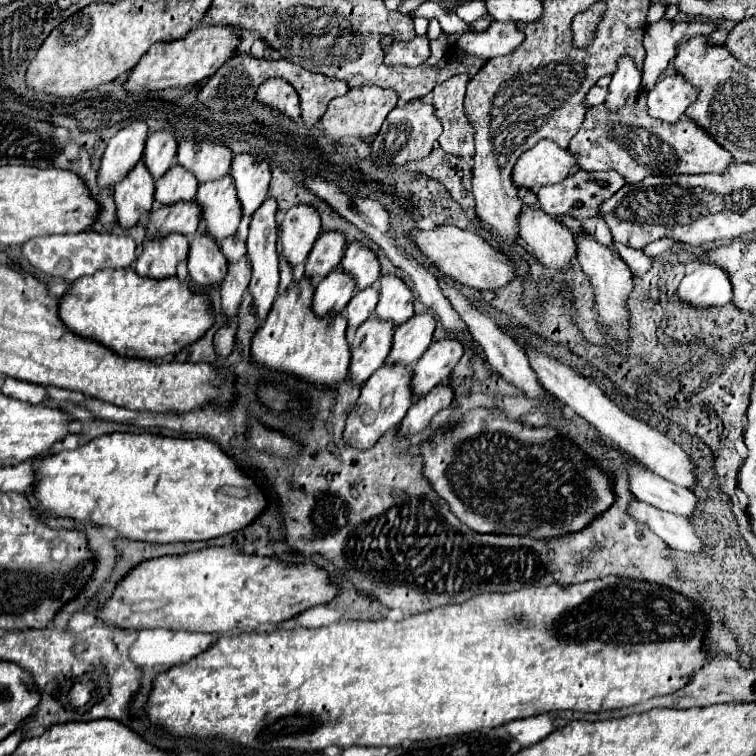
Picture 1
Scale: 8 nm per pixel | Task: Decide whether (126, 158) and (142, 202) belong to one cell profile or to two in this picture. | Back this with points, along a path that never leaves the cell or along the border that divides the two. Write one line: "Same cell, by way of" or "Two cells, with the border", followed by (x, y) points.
Two cells, with the border (112, 189), (115, 184), (118, 184), (127, 176), (135, 167), (135, 164), (143, 157)

